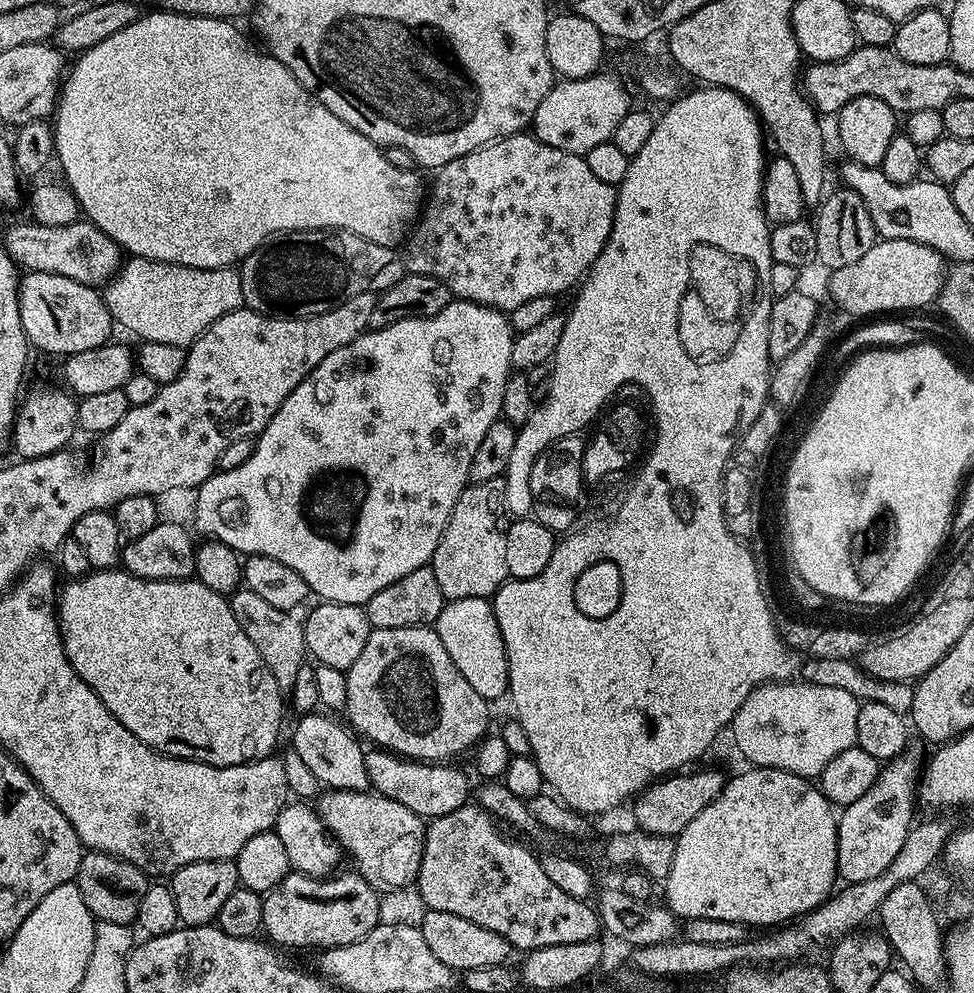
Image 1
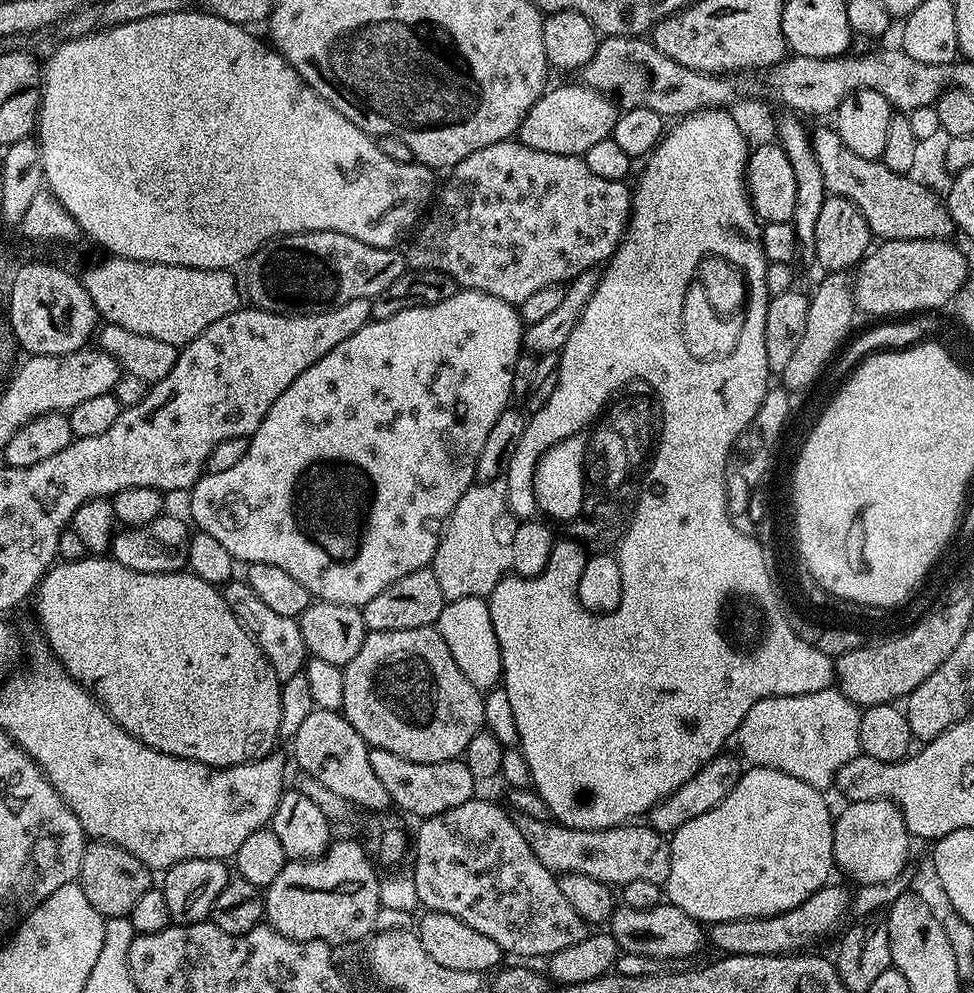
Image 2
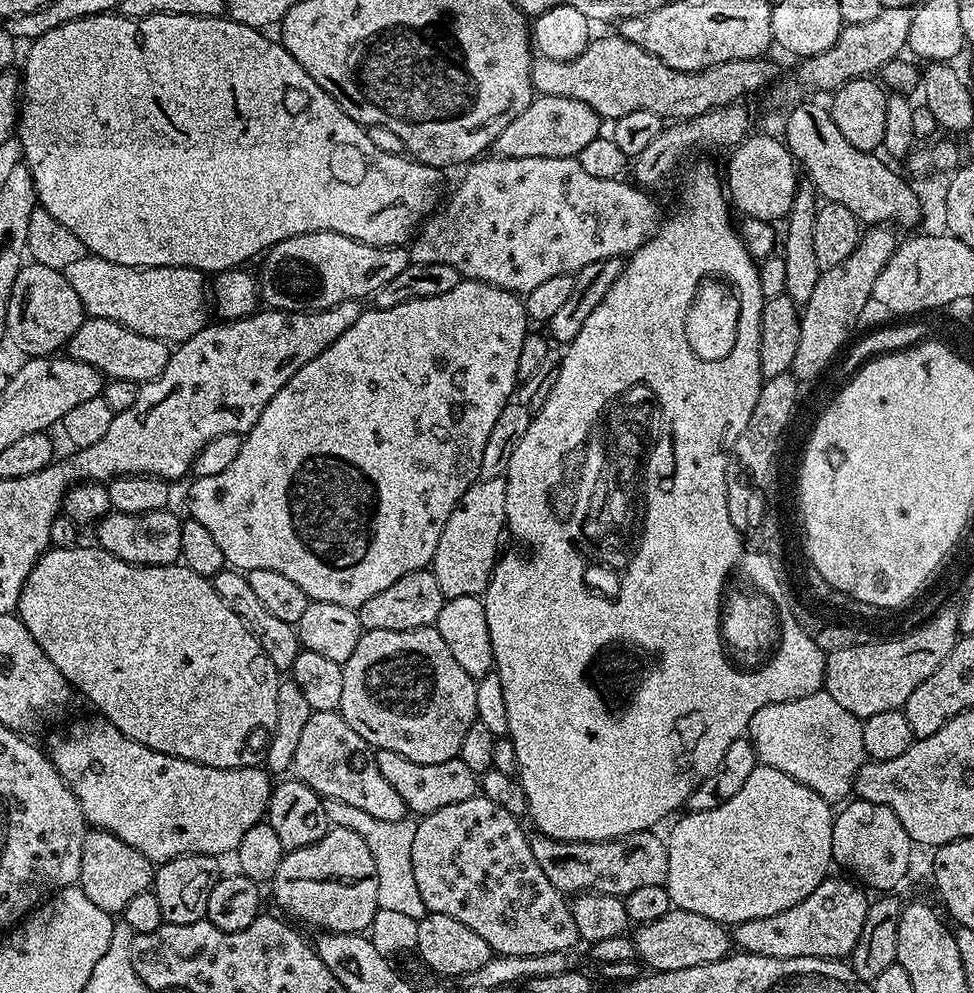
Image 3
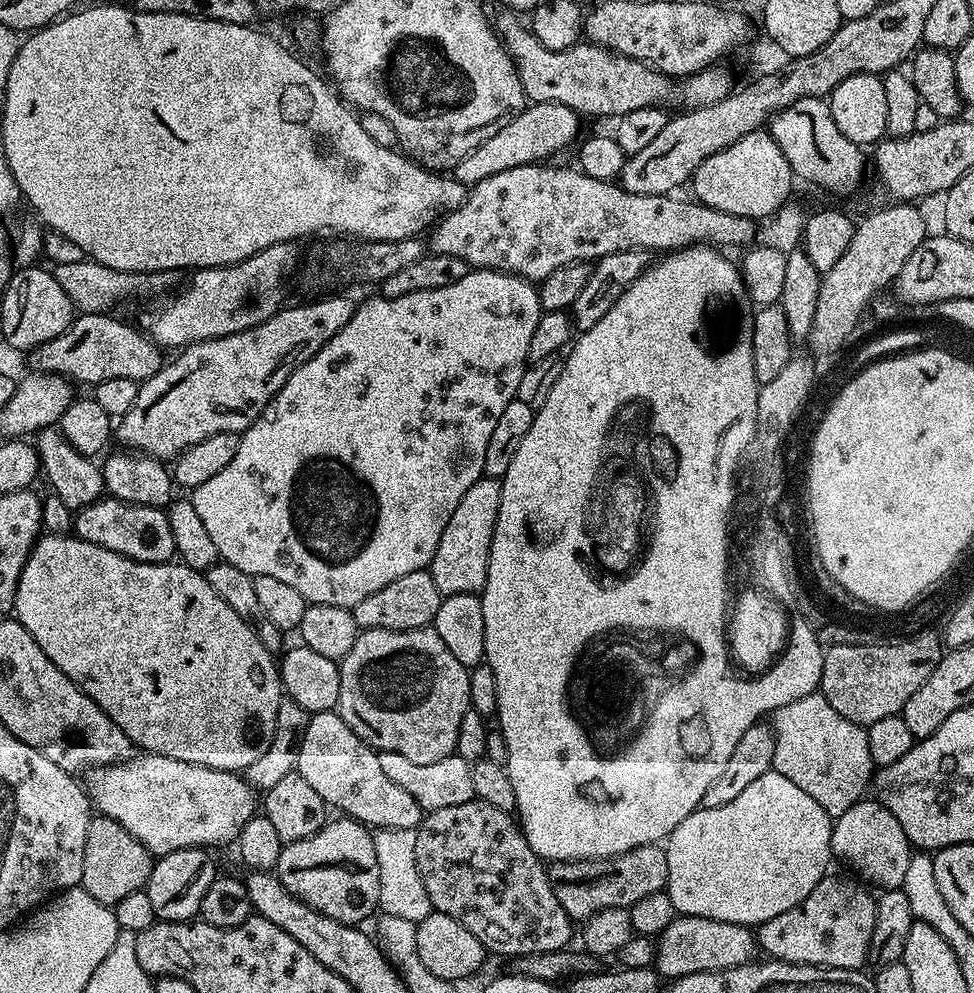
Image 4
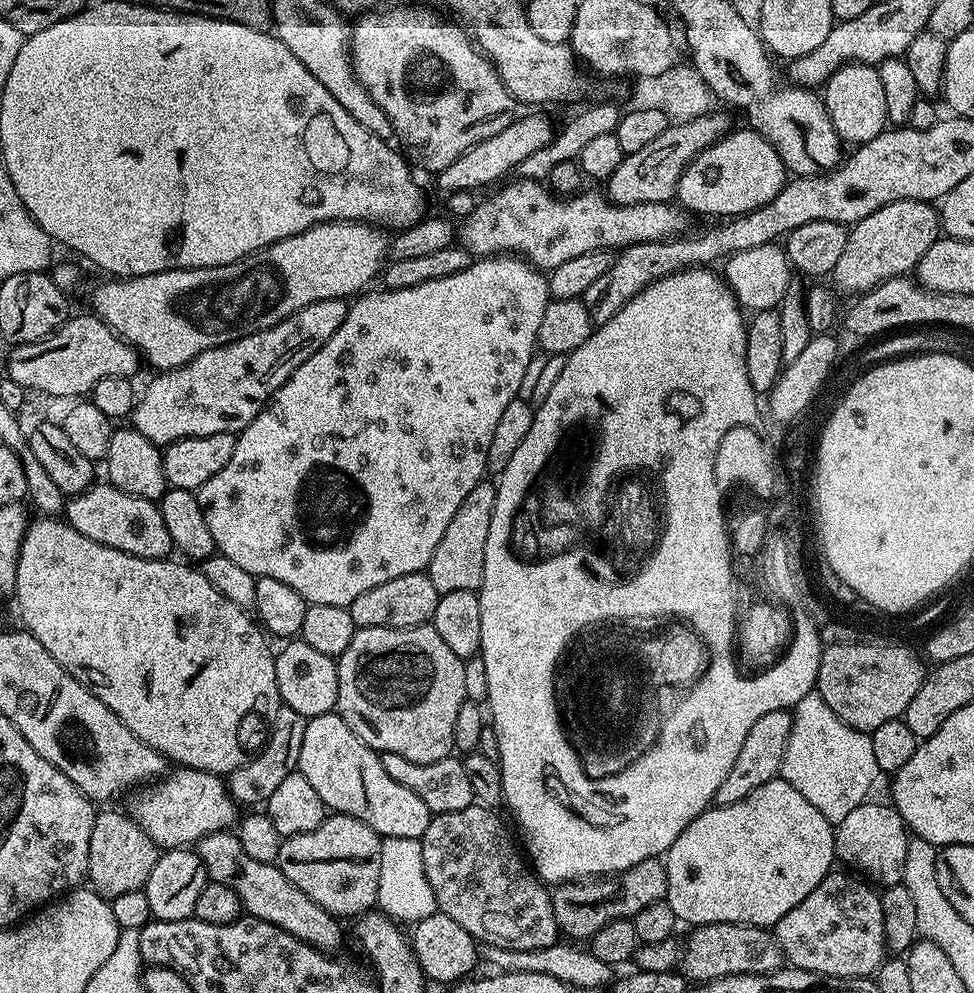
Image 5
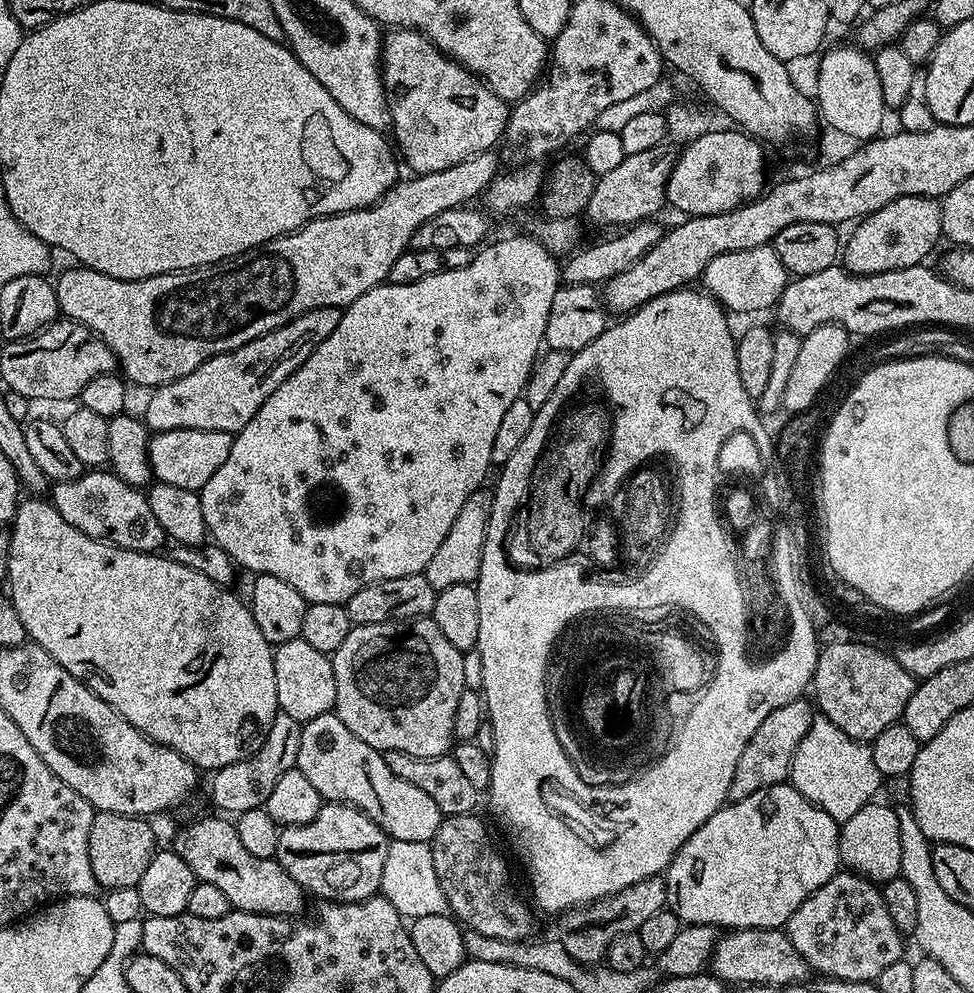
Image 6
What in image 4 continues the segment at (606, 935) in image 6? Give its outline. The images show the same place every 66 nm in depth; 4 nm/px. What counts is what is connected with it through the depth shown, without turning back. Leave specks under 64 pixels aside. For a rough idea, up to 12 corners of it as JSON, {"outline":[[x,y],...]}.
{"outline":[[647,844],[548,868],[562,910],[583,922],[665,891],[668,854]]}

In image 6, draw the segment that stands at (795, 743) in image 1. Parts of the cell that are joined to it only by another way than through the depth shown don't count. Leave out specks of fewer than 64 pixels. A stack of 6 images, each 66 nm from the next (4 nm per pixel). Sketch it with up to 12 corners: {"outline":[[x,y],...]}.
{"outline":[[815,715],[789,781],[843,824],[884,777],[871,747]]}

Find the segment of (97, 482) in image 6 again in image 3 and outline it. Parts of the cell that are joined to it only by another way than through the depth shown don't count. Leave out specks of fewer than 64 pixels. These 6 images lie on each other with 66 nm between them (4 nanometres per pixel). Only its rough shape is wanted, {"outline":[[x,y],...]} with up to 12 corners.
{"outline":[[172,510],[111,511],[95,543],[131,564],[174,564],[182,520]]}

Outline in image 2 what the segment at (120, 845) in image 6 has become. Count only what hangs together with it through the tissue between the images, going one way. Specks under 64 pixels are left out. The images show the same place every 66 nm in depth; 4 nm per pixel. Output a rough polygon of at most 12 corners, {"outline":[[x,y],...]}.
{"outline":[[84,845],[78,883],[106,918],[128,916],[153,887],[130,850]]}

